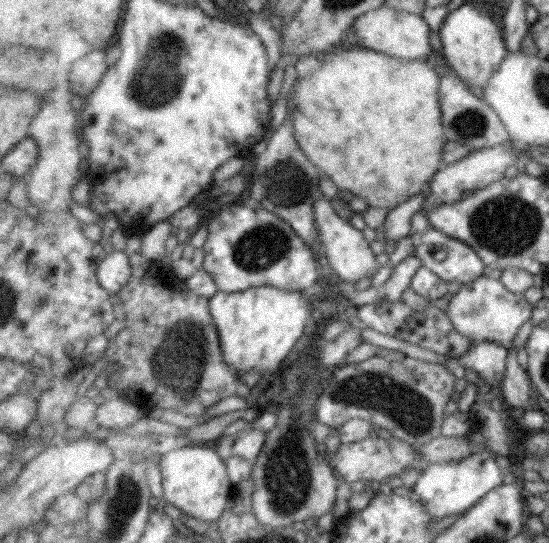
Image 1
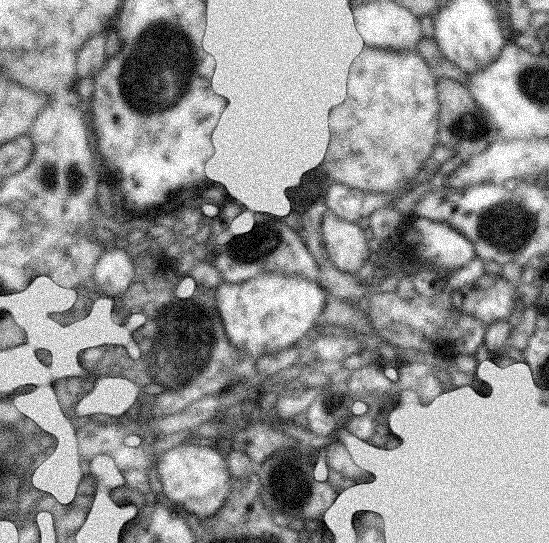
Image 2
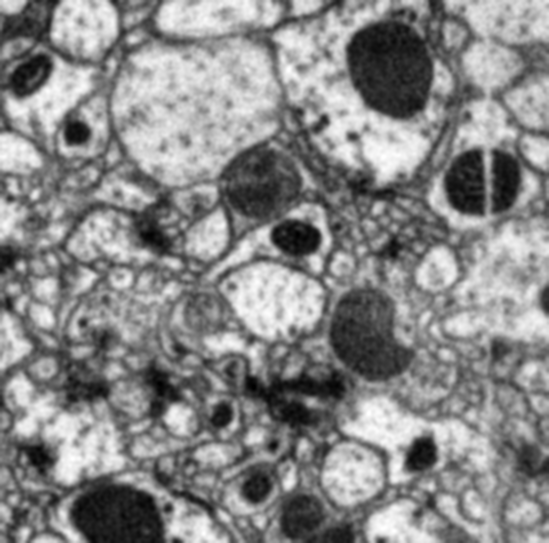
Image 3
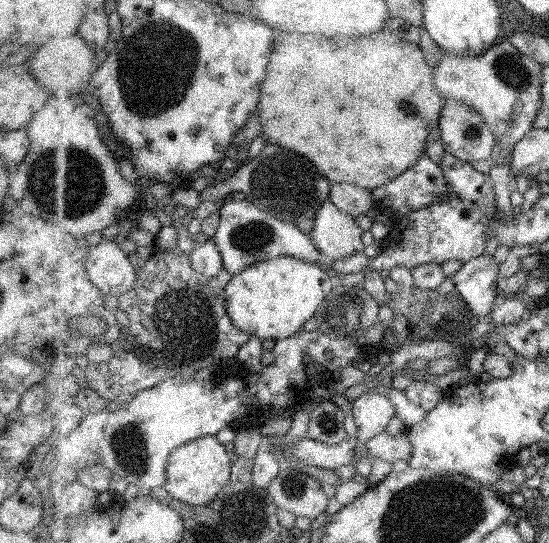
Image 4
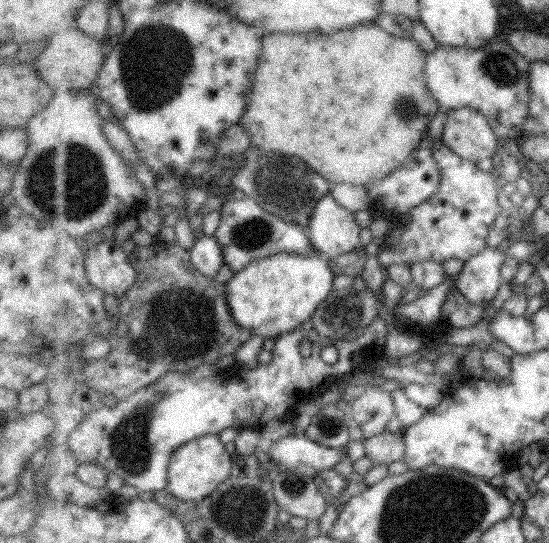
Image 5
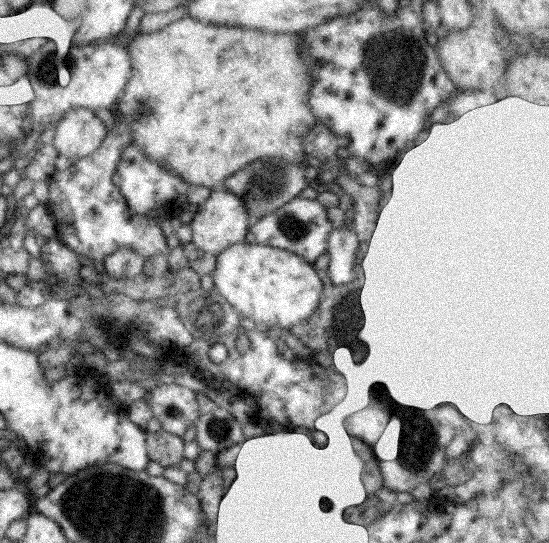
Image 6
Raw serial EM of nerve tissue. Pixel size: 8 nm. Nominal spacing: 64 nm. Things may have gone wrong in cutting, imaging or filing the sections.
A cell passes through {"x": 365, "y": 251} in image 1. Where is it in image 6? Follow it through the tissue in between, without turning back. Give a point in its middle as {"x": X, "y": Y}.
{"x": 221, "y": 220}

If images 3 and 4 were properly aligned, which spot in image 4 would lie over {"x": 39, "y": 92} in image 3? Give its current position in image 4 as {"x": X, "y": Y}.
{"x": 509, "y": 92}

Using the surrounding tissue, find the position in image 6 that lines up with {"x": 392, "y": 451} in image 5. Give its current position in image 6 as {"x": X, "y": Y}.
{"x": 156, "y": 451}

